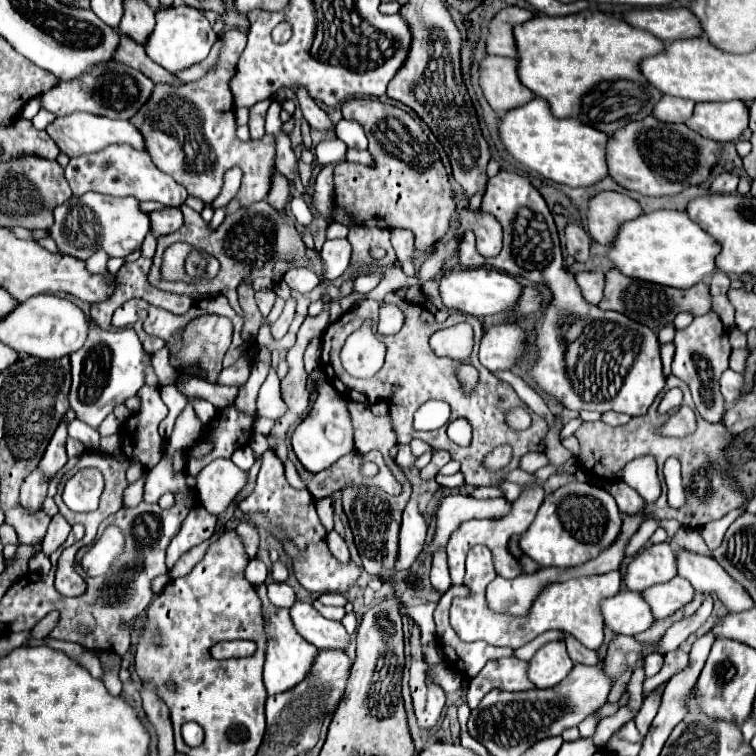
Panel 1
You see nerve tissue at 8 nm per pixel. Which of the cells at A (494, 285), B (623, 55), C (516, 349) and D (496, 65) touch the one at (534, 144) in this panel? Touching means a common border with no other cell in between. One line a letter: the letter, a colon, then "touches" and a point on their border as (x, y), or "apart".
A: apart
B: touches (569, 117)
C: apart
D: touches (517, 106)

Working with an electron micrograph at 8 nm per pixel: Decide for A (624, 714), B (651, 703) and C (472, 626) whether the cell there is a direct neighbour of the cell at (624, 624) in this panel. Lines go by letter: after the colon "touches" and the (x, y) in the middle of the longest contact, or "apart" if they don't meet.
A: apart
B: apart
C: touches (599, 609)

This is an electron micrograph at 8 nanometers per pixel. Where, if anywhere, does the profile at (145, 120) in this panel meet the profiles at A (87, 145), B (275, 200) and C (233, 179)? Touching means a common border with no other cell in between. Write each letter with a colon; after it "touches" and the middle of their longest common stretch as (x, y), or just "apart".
A: touches (139, 132)
B: touches (270, 183)
C: touches (222, 180)

